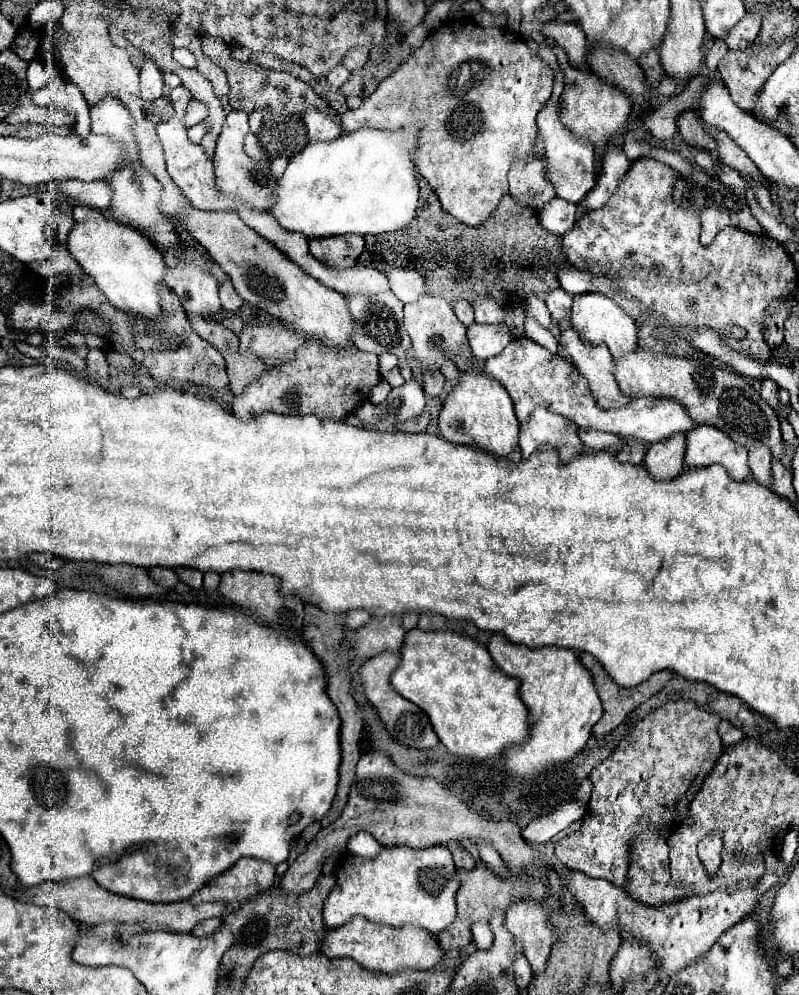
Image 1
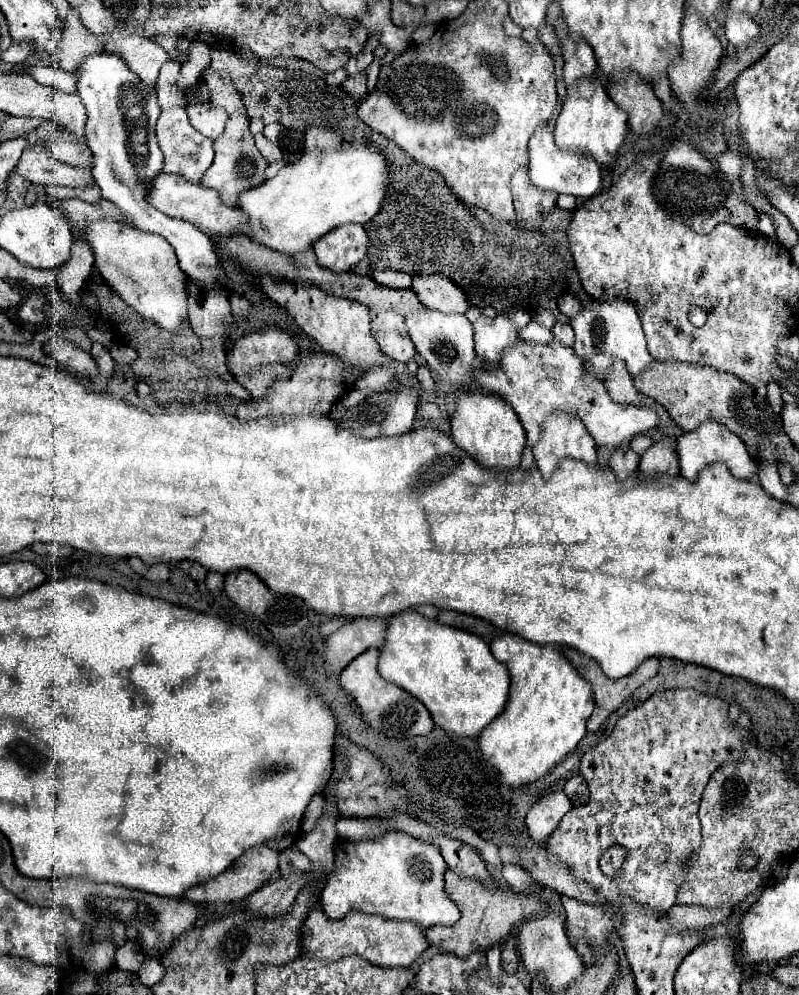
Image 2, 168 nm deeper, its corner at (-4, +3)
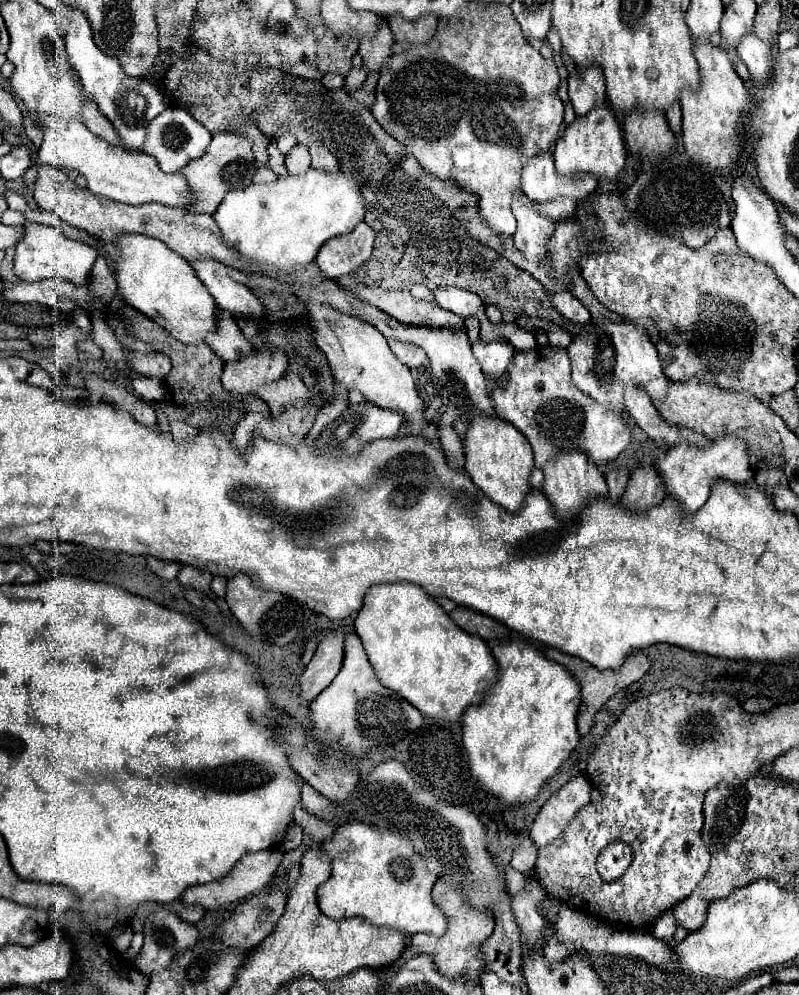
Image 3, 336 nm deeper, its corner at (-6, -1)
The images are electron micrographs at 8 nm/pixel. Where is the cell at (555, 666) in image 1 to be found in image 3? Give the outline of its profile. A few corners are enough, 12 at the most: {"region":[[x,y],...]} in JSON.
{"region":[[524,641],[462,715],[480,787],[533,801],[578,745],[580,685]]}

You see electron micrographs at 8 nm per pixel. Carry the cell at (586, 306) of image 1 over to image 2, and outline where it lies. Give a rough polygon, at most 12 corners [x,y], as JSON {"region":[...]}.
{"region":[[594,299],[572,319],[574,351],[604,379],[652,361],[636,307]]}

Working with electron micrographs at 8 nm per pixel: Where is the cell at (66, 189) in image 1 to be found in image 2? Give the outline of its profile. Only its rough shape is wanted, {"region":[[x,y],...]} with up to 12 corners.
{"region":[[24,153],[14,173],[36,185],[94,187],[90,167],[74,169]]}

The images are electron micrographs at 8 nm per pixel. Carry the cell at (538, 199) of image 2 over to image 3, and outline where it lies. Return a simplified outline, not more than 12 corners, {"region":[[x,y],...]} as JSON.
{"region":[[526,197],[512,203],[514,243],[530,261],[546,245],[554,219],[540,215]]}

